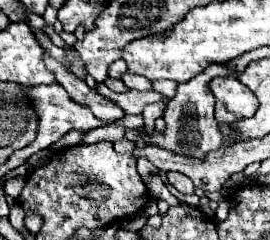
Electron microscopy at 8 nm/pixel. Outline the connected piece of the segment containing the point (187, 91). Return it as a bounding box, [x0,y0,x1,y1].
[151,64,237,158]

